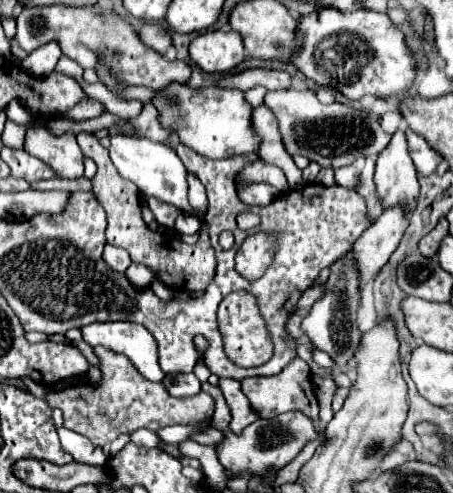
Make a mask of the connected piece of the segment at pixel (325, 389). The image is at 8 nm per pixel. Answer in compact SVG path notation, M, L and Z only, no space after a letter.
M315 376L315 386L317 386L317 400L319 400L319 406L321 406L321 426L325 426L333 418L331 398L333 398L337 386L335 386L331 376L325 376L325 378Z

